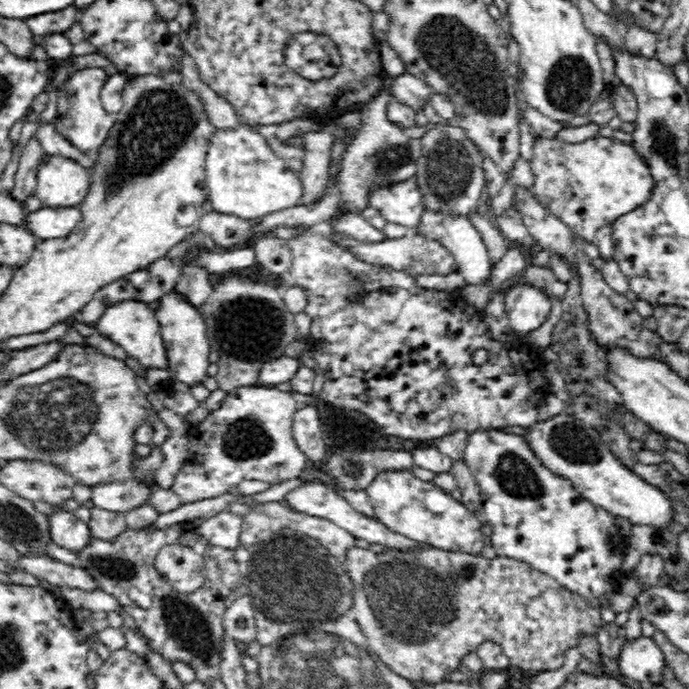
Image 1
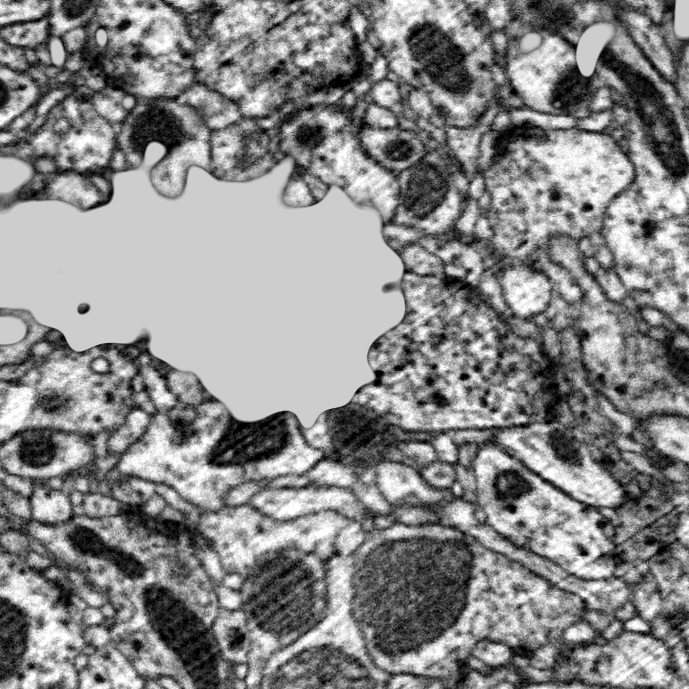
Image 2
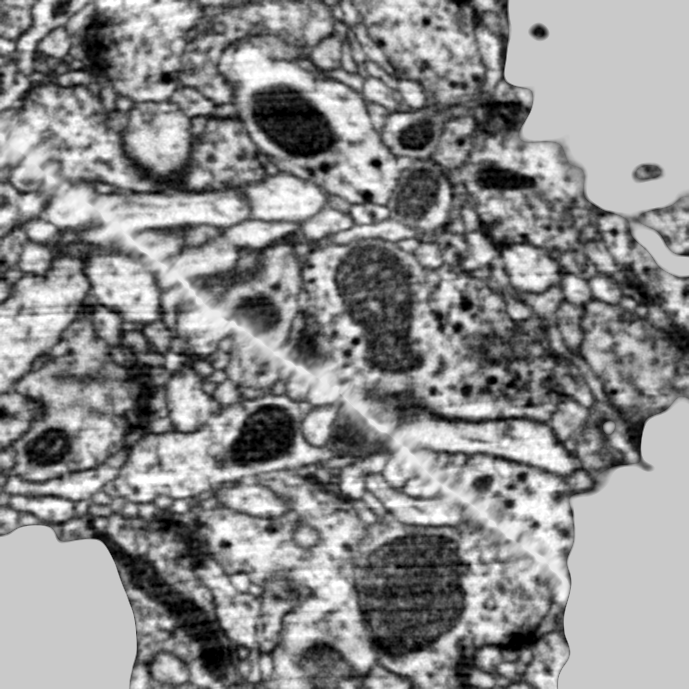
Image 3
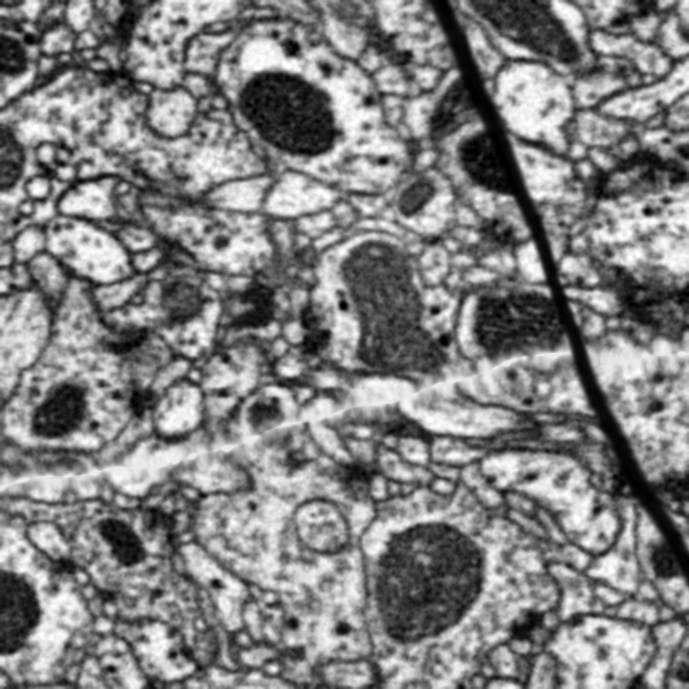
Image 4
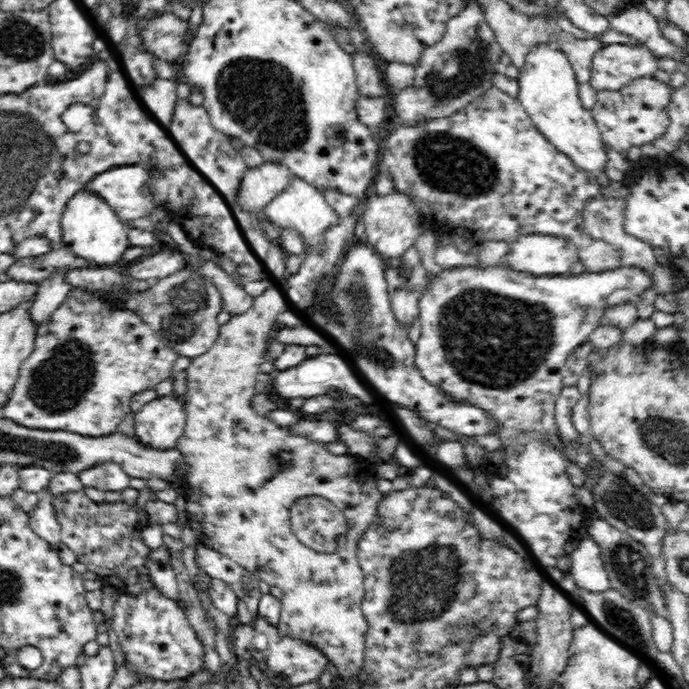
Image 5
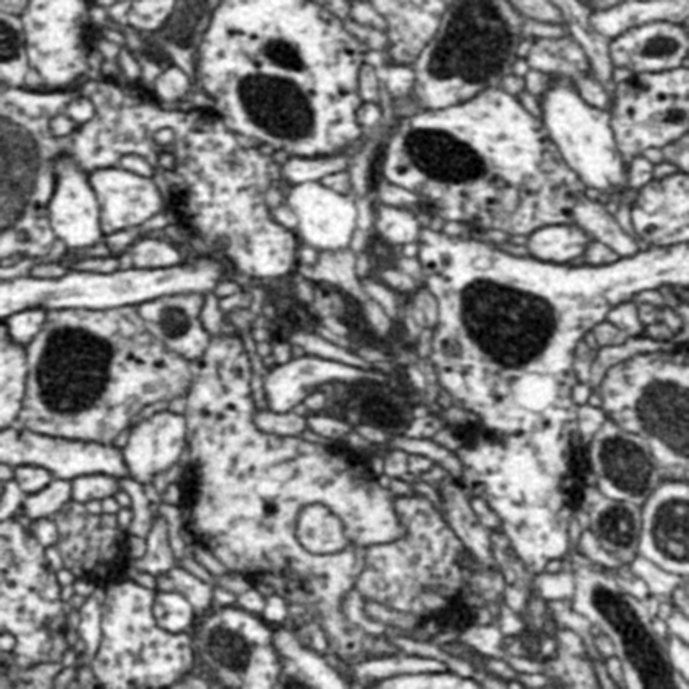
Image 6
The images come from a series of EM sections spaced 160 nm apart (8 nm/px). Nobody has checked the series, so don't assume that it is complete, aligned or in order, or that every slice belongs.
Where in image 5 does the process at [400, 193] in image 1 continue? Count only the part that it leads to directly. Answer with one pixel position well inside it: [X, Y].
[262, 65]

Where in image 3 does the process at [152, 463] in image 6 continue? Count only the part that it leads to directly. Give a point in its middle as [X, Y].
[189, 407]

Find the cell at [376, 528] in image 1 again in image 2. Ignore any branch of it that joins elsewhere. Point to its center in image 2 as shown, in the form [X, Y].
[279, 503]

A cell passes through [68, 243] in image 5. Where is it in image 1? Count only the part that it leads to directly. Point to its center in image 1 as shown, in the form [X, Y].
[131, 324]

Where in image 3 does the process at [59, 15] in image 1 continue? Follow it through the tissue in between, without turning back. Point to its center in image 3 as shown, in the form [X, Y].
[10, 16]

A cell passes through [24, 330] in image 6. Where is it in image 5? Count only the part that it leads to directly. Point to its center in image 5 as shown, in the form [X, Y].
[53, 291]

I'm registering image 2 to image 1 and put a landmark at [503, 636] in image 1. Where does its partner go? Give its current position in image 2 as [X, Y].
[501, 631]

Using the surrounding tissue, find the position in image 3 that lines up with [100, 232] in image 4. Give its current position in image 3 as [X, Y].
[103, 238]

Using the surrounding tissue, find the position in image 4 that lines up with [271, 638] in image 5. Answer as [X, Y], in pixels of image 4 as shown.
[268, 642]

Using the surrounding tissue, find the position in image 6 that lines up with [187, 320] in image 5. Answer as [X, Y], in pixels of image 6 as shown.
[182, 321]

